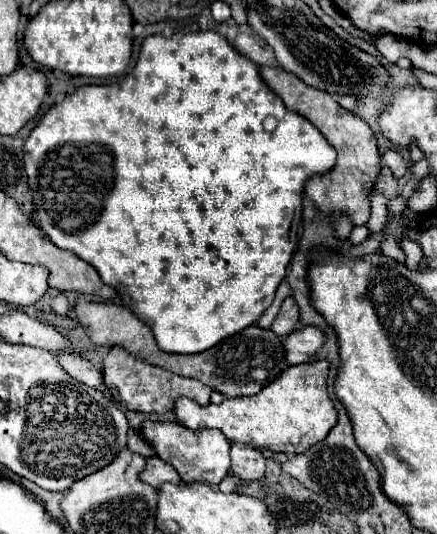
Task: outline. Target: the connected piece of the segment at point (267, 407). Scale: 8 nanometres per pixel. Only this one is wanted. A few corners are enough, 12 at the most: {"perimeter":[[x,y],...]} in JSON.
{"perimeter":[[329,361],[253,397],[175,401],[177,421],[259,451],[303,453],[337,423]]}

